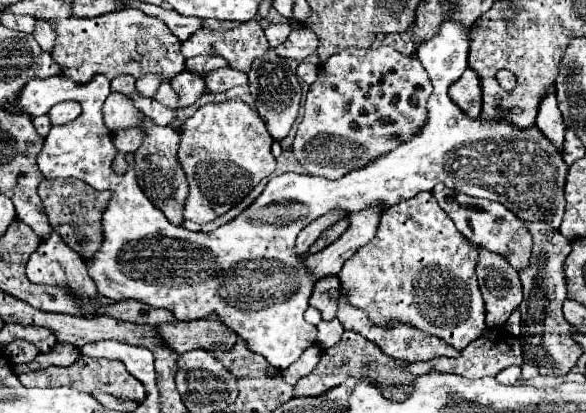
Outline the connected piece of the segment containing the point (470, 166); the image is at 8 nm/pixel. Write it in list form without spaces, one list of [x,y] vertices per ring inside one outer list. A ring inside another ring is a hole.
[[[446,21],[440,33],[432,37],[432,41],[418,45],[416,49],[418,59],[428,71],[434,85],[434,91],[428,101],[428,123],[424,125],[424,131],[420,131],[420,135],[414,135],[408,143],[368,163],[364,169],[352,171],[336,181],[328,181],[324,177],[312,177],[312,175],[298,175],[298,173],[284,173],[280,177],[274,177],[268,181],[262,195],[240,217],[236,217],[224,227],[218,227],[212,233],[202,233],[202,231],[192,233],[184,227],[174,227],[164,217],[164,213],[156,209],[148,201],[148,197],[140,191],[132,167],[122,177],[112,171],[116,147],[112,143],[112,133],[102,121],[102,105],[104,99],[110,95],[110,81],[104,75],[96,75],[88,83],[74,83],[64,75],[36,79],[36,81],[30,79],[20,91],[16,105],[28,117],[33,114],[33,119],[47,114],[50,107],[63,100],[78,101],[82,105],[82,115],[78,119],[62,127],[50,129],[48,137],[44,139],[42,153],[38,155],[38,167],[46,179],[73,177],[88,183],[94,189],[112,191],[112,199],[108,209],[104,211],[104,221],[102,221],[104,227],[102,251],[96,253],[92,261],[86,261],[88,273],[96,281],[100,295],[106,295],[114,301],[136,299],[150,307],[168,309],[178,321],[206,319],[210,313],[216,313],[226,327],[230,327],[244,339],[244,343],[252,353],[262,355],[272,367],[284,371],[304,353],[304,349],[316,343],[316,327],[306,323],[302,317],[304,311],[308,309],[308,299],[314,289],[314,283],[308,271],[304,269],[304,257],[294,255],[294,241],[298,233],[314,219],[332,211],[340,211],[344,215],[352,215],[368,207],[380,207],[382,211],[386,211],[388,207],[412,199],[422,191],[432,191],[438,183],[444,183],[446,187],[466,193],[470,197],[482,197],[482,199],[502,203],[504,207],[508,207],[508,211],[518,215],[522,221],[544,221],[552,225],[556,231],[560,229],[564,207],[566,207],[564,183],[568,175],[568,165],[564,163],[562,153],[556,149],[556,145],[548,141],[548,137],[536,125],[528,129],[520,129],[508,123],[506,119],[490,119],[490,121],[482,117],[472,119],[464,111],[460,111],[460,107],[448,97],[448,87],[458,79],[458,75],[466,71],[468,45],[470,45],[470,31],[462,29],[458,23],[452,21]],[[264,259],[274,259],[284,267],[262,267],[262,263],[252,263]]]

